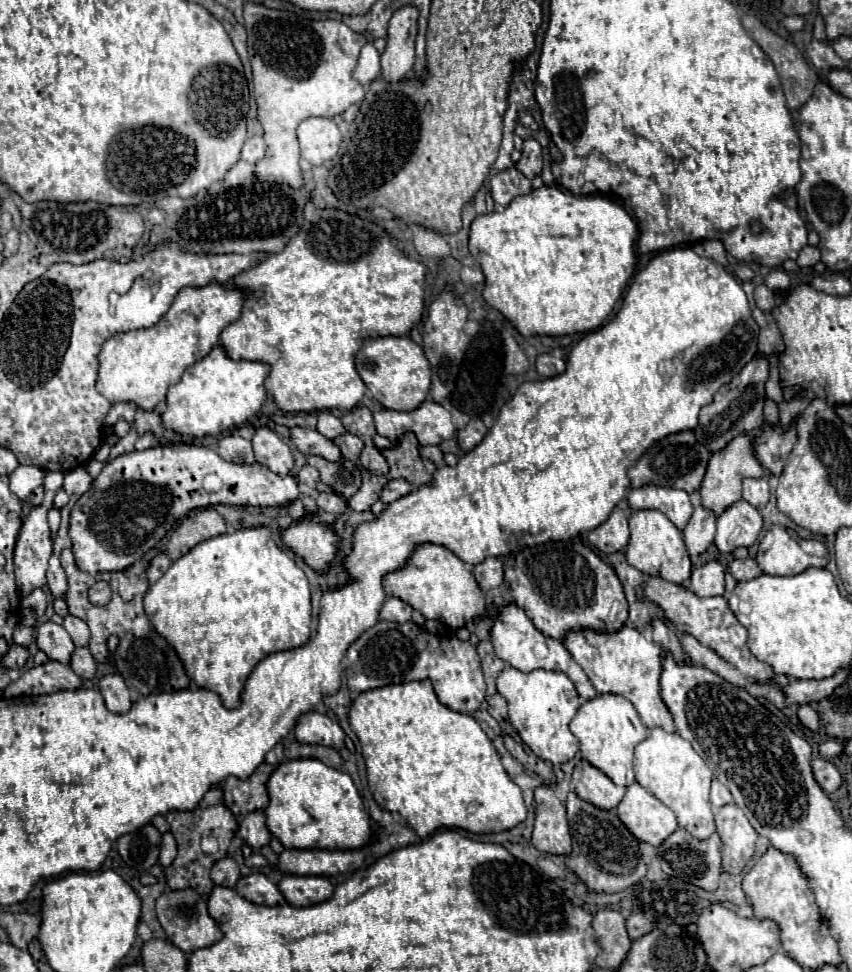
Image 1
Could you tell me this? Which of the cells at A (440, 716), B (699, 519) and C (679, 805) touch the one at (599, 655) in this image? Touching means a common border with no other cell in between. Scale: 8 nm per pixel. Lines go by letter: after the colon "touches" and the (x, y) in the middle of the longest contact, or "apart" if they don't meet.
A: apart
B: apart
C: touches (663, 729)

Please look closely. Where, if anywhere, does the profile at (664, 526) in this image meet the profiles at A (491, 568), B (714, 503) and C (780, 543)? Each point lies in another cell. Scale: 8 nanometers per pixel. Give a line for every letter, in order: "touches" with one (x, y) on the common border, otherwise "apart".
A: apart
B: apart
C: apart

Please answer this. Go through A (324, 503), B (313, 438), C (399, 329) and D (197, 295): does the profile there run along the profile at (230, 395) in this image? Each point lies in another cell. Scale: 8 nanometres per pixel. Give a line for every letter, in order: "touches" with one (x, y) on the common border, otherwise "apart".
A: apart
B: apart
C: touches (253, 360)
D: touches (188, 367)

